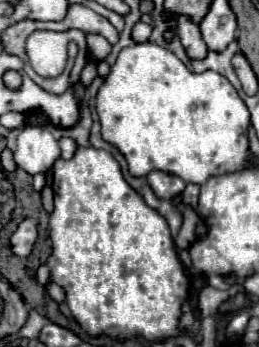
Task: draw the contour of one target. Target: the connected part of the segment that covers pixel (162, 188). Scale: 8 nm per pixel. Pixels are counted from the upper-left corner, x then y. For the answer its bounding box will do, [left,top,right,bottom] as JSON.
[148,171,186,201]

